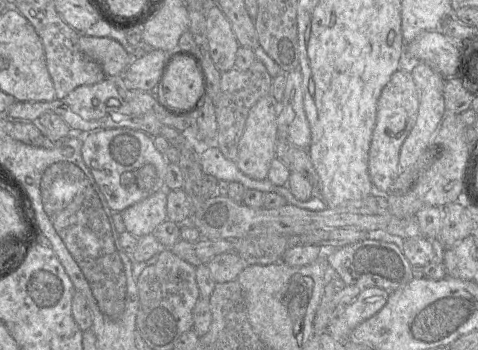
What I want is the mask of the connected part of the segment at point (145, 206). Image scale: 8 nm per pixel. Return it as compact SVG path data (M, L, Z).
M161 189L121 212L126 231L140 238L152 234L167 218L167 192Z

